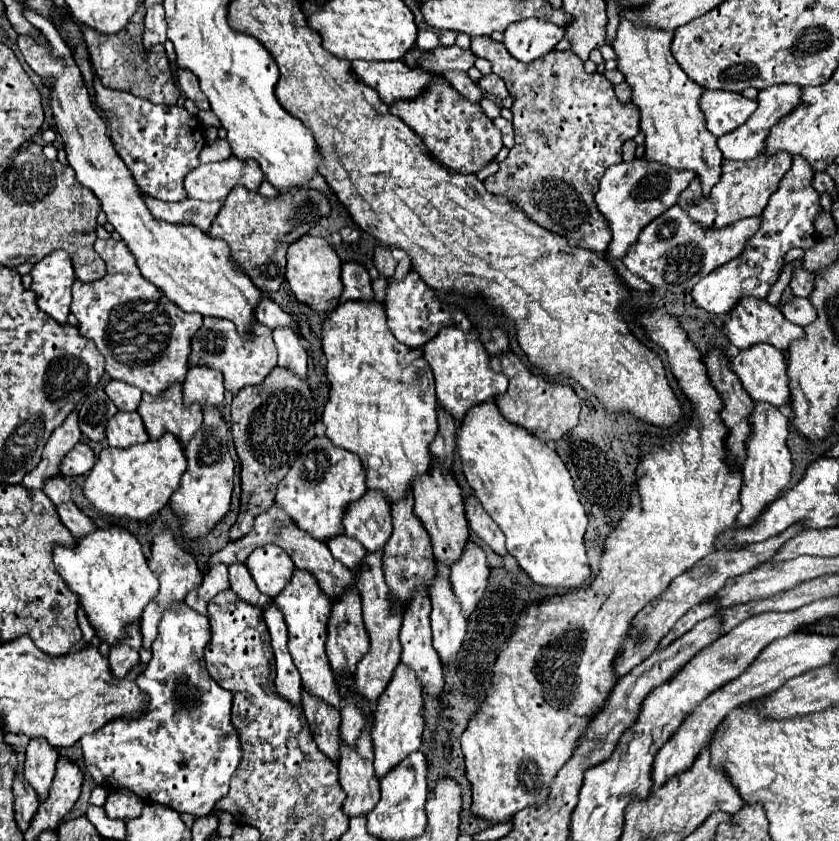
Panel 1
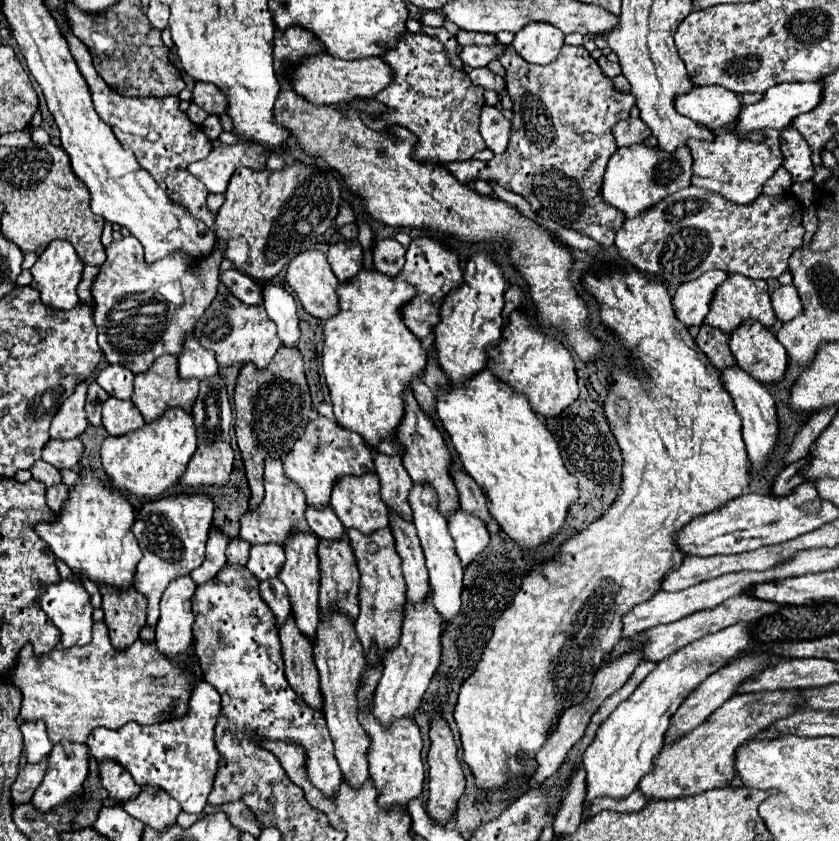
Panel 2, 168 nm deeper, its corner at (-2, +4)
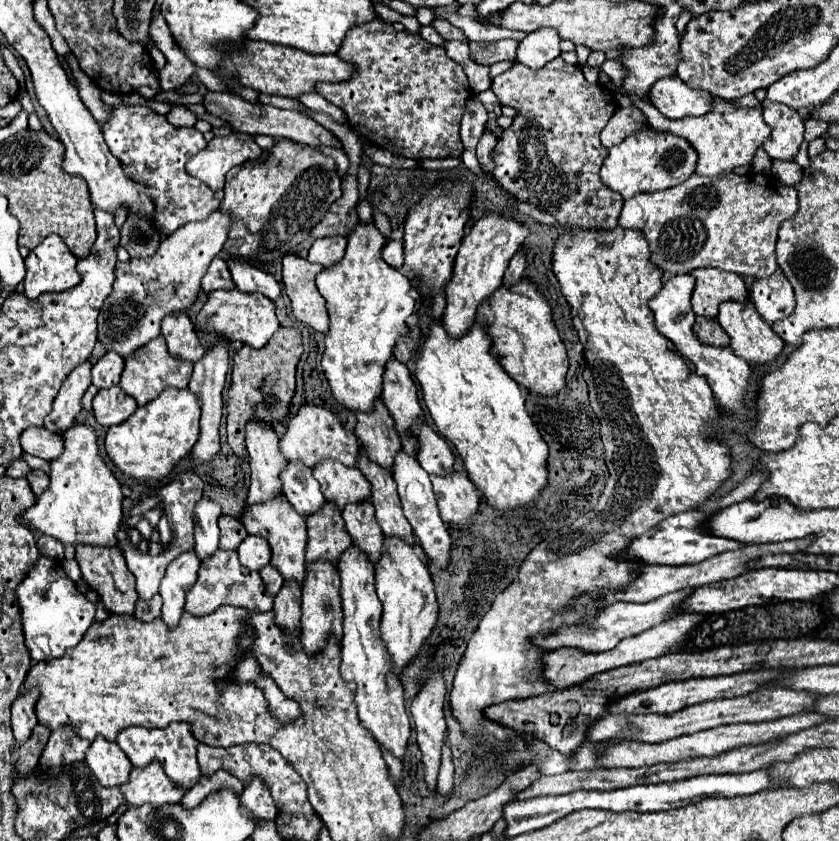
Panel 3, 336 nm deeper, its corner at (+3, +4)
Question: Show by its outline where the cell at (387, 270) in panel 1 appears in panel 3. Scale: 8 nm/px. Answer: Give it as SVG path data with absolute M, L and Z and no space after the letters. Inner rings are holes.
M389 240L387 246L383 248L383 260L393 268L401 268L403 266L403 242Z

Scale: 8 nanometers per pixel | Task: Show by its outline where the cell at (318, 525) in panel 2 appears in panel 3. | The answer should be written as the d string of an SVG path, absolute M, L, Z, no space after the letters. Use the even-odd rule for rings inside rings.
M299 460L287 462L287 466L279 476L281 476L281 484L283 484L281 490L285 498L293 504L293 508L301 516L309 516L325 504L319 484L311 474L311 468L307 468L303 462Z

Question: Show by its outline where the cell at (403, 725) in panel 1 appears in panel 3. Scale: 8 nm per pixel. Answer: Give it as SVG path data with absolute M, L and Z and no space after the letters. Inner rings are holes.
M385 536L381 558L375 564L375 588L383 604L383 642L387 644L387 650L391 654L393 664L397 666L397 672L401 672L405 664L419 654L437 622L437 598L431 574L427 566L421 562L421 558L415 554L413 546L409 546L399 536Z

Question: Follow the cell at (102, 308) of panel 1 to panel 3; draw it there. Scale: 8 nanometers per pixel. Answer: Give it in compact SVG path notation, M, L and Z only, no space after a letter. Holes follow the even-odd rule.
M217 208L205 220L189 222L177 228L161 242L155 256L145 260L133 258L125 264L119 262L115 270L117 280L113 286L113 294L99 314L99 340L103 342L103 346L107 350L115 350L125 358L141 348L141 344L147 344L147 340L153 340L161 334L161 316L169 312L187 312L189 306L197 300L197 294L201 290L201 276L207 272L209 262L221 252L229 228L229 212ZM169 284L173 284L173 296L163 304L157 302L155 292Z

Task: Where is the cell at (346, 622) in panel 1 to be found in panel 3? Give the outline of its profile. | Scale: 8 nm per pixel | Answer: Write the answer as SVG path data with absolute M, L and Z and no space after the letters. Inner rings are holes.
M325 502L325 506L319 512L307 516L307 536L309 536L305 550L307 562L313 560L337 562L339 556L343 554L343 548L347 550L351 542L341 512L331 502Z

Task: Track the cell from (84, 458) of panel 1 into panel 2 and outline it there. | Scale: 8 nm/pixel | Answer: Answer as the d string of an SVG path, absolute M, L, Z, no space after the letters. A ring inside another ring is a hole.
M74 438L74 440L48 440L46 448L42 450L42 458L56 466L56 468L70 468L74 470L84 454L84 444Z

